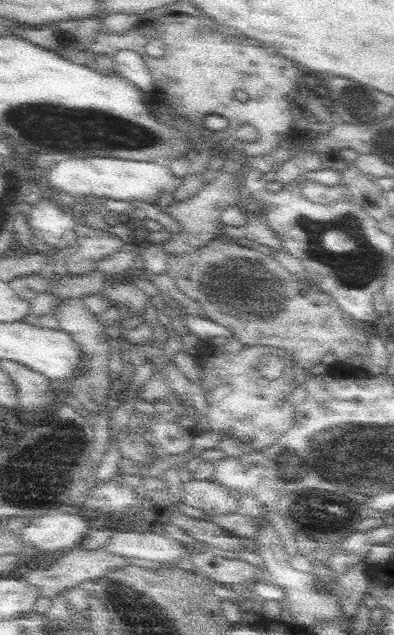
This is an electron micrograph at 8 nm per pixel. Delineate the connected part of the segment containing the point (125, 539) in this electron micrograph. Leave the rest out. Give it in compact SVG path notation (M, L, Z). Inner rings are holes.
M137 530L137 532L123 532L113 536L104 547L116 555L127 559L152 560L153 562L171 562L186 558L191 560L187 553L188 547L177 539L169 538L161 533Z

